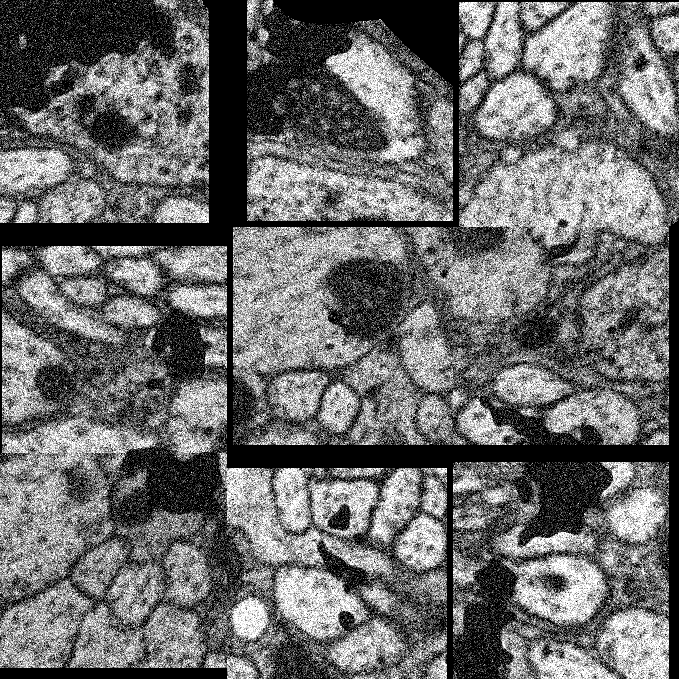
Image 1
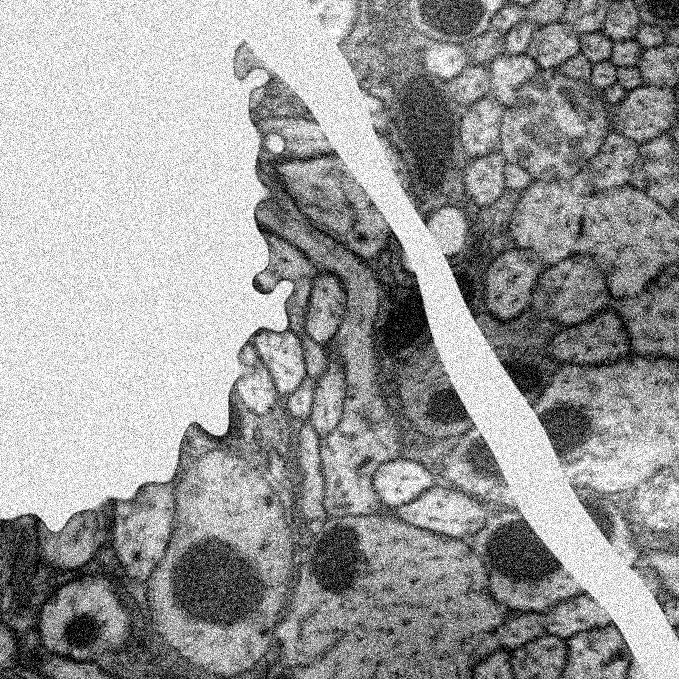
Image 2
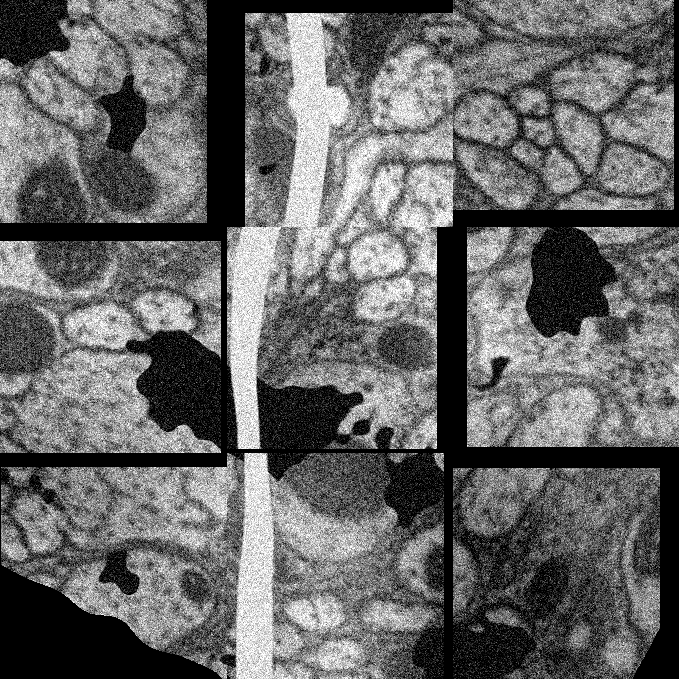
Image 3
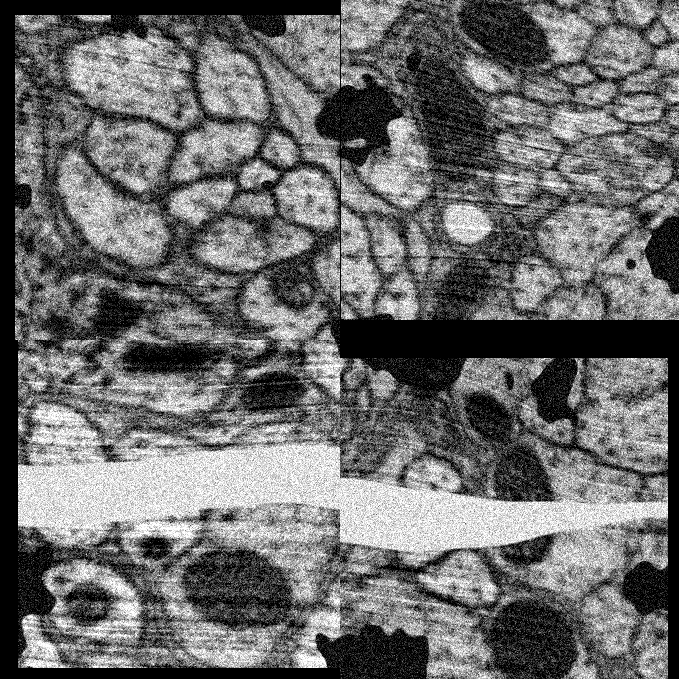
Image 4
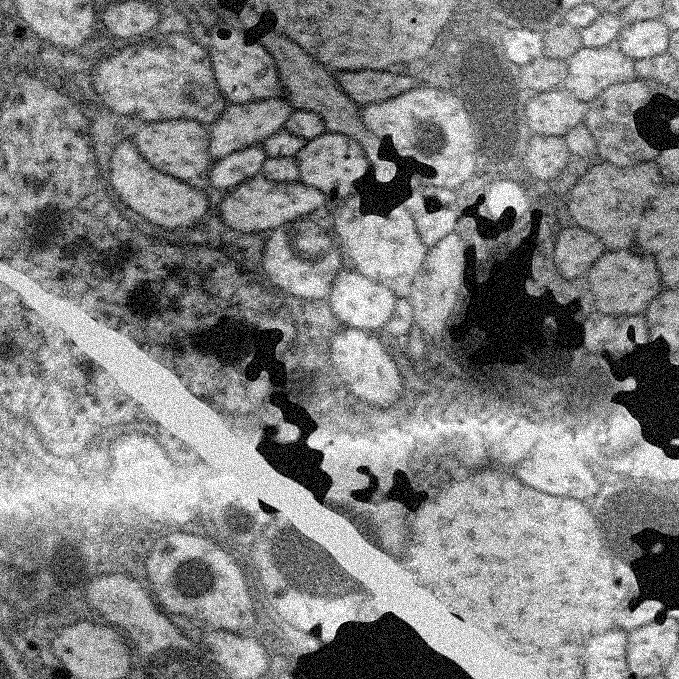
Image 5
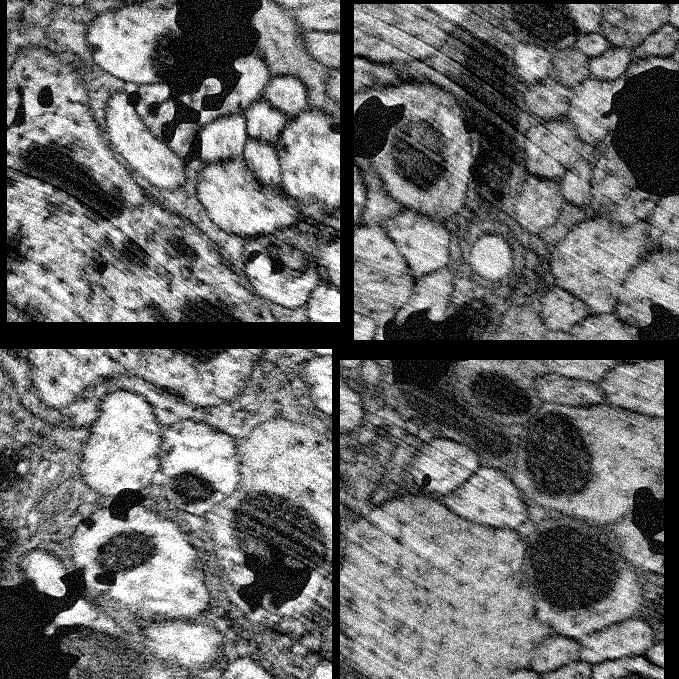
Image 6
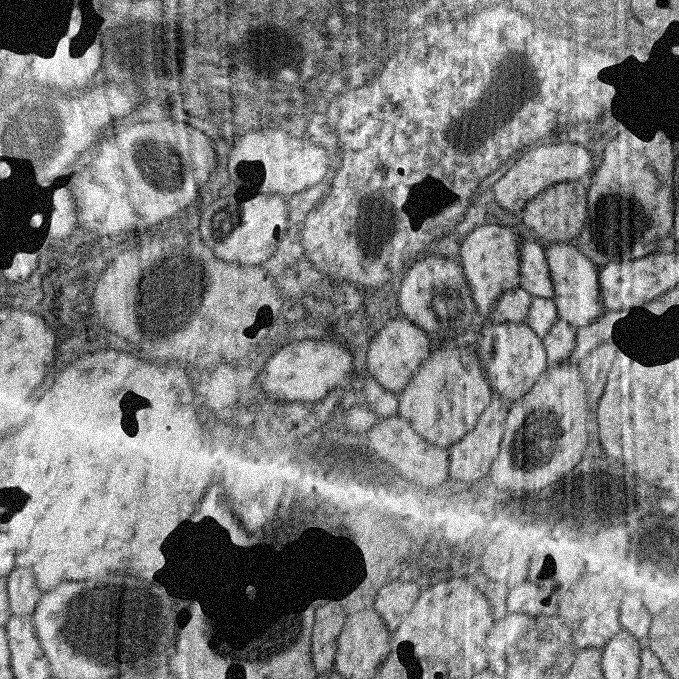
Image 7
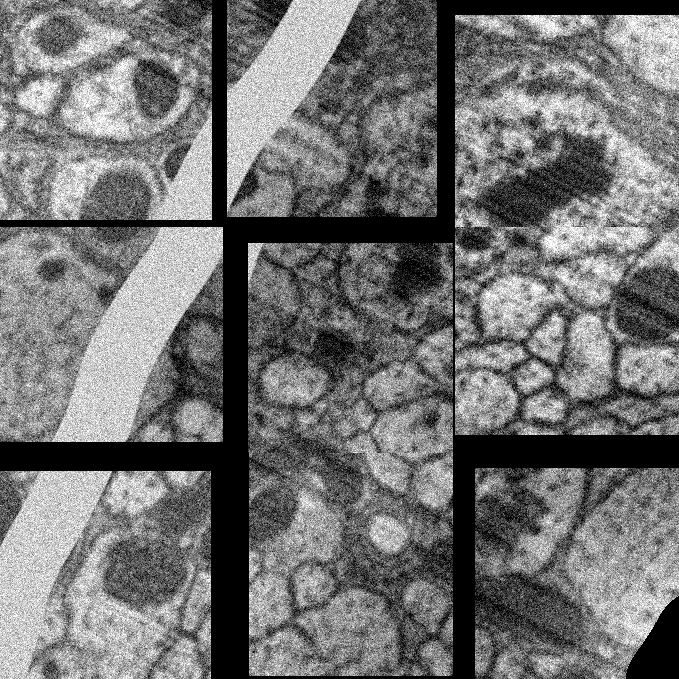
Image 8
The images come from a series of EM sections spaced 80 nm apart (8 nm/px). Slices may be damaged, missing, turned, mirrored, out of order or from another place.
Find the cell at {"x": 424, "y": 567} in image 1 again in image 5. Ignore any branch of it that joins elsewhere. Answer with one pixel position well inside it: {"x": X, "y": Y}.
{"x": 333, "y": 162}

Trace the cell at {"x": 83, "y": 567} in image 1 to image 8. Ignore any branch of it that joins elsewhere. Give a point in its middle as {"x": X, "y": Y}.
{"x": 206, "y": 587}

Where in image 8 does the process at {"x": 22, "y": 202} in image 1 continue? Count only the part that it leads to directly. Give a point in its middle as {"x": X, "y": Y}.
{"x": 586, "y": 375}

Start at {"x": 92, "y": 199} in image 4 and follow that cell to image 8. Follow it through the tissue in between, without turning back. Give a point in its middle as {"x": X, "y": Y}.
{"x": 611, "y": 231}

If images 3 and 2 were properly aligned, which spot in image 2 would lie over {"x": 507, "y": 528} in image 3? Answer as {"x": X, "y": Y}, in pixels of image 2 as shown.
{"x": 49, "y": 548}

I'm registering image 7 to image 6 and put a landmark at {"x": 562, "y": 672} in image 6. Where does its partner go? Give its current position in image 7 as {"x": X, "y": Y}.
{"x": 4, "y": 598}

